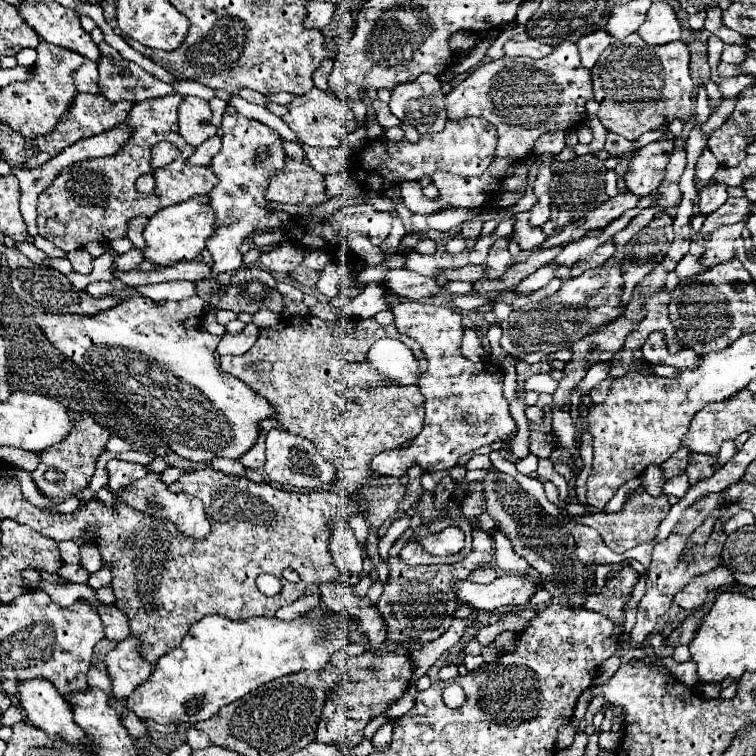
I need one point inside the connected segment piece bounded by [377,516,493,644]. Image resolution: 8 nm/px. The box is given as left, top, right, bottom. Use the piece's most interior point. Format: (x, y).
(414, 603)

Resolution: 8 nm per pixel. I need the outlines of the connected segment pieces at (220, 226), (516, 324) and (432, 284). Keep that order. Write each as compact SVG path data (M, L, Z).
M223 114L223 138L221 150L211 160L211 168L219 178L219 184L209 192L211 206L215 208L215 232L207 240L207 250L213 256L213 274L235 272L243 266L241 254L237 250L239 244L253 230L267 228L283 228L291 214L271 212L267 208L267 200L263 198L267 188L267 176L275 170L283 168L285 152L281 148L281 136L267 128L257 120L249 120L243 114Z
M619 252L619 256L613 256L611 262L591 268L575 280L565 280L559 292L551 298L513 310L499 324L499 328L503 330L503 336L499 340L501 348L527 364L535 364L557 350L571 348L579 338L585 336L587 328L605 326L615 320L619 316L619 298L623 294L621 260L623 254Z
M389 270L387 276L385 276L385 282L383 282L389 290L393 290L395 294L399 296L405 296L409 300L421 300L421 298L429 298L429 296L435 296L441 292L441 288L437 286L435 280L431 278L425 278L425 276L419 276L411 270Z

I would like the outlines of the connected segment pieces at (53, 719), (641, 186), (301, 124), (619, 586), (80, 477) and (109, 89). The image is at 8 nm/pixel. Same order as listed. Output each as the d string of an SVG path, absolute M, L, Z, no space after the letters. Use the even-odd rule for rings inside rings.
M45 678L21 680L17 684L17 694L19 694L19 704L25 710L25 716L29 718L31 724L43 728L51 736L61 736L67 742L83 742L85 746L89 746L91 750L95 750L91 746L91 740L87 736L83 736L83 730L79 730L79 726L75 726L75 722L71 718L71 708L67 706L65 698L55 690L55 686L49 680L45 680Z
M659 140L637 150L633 160L629 162L629 170L625 176L627 188L639 198L659 188L671 152L673 152L673 140Z
M313 88L303 98L293 98L287 104L287 108L289 108L289 112L283 116L283 120L297 134L297 138L303 140L307 146L319 146L319 148L341 146L343 136L357 128L357 122L355 122L351 108L345 102L335 100L335 96L331 92L325 92L319 88Z
M625 564L617 576L607 579L599 594L589 594L583 602L585 608L605 614L613 624L623 628L625 622L625 606L631 600L633 588L639 580L639 574Z
M73 412L75 418L79 418L79 426L75 426L75 430L59 444L59 446L51 446L51 450L45 450L41 454L41 464L39 468L33 472L33 480L37 482L39 490L53 498L53 500L67 500L71 494L75 494L77 490L83 490L85 484L89 484L93 472L87 469L93 469L96 466L97 458L99 454L106 450L107 440L109 440L109 430L99 426L97 422L93 422L91 418L83 416L83 414L77 414ZM47 468L61 468L61 474L63 474L63 482L61 484L51 484L43 478L43 474L47 472Z
M101 42L99 50L99 88L107 100L141 102L147 98L157 98L175 92L173 86L157 80L135 62L125 60L107 42Z

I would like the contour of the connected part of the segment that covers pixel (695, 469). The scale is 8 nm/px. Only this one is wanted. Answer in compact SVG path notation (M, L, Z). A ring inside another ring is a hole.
M691 454L689 456L689 466L685 470L685 474L689 476L689 482L691 484L697 484L701 480L707 480L713 476L713 462L715 462L715 456L701 456L701 454Z

